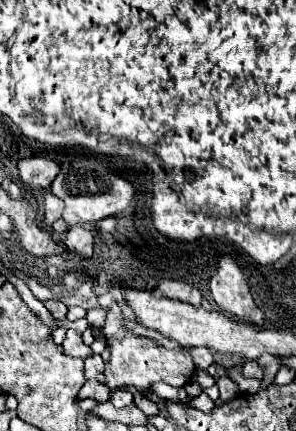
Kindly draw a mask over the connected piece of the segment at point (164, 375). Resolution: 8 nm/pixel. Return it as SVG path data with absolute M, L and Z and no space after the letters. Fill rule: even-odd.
M113 302L113 306L109 308L103 332L111 346L111 358L105 364L105 386L109 386L111 390L133 386L145 396L147 392L151 392L151 386L155 382L165 382L169 386L181 388L193 378L195 372L193 358L183 350L165 350L163 346L157 346L151 338L135 336L133 332L129 332L123 324L123 314L117 302Z

